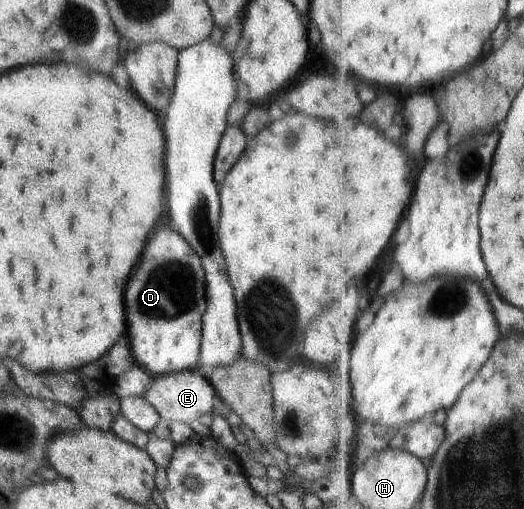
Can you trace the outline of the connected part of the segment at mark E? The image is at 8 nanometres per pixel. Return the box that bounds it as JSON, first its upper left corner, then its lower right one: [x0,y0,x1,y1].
[143,370,216,424]

